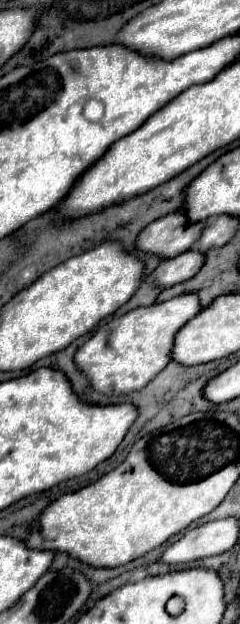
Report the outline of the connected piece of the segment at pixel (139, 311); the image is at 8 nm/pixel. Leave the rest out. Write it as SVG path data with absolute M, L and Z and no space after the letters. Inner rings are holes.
M185 293L165 303L137 307L125 315L115 315L111 321L101 325L83 347L79 347L75 363L99 393L127 395L143 389L161 369L169 365L177 331L201 309L199 297L195 293Z

